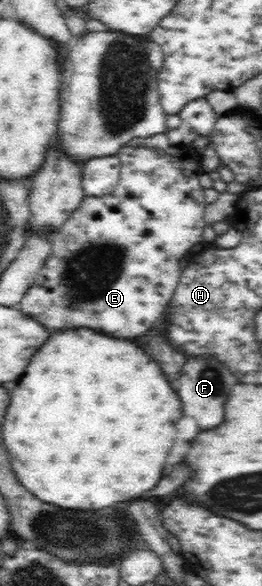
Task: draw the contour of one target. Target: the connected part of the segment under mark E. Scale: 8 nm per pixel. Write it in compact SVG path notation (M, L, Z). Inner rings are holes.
M184 145L167 148L152 148L142 146L128 146L121 148L116 156L121 162L121 173L119 184L107 195L101 197L91 197L85 195L80 206L72 211L71 217L59 228L58 232L51 236L52 252L44 261L44 266L40 268L39 273L35 276L31 287L26 291L22 300L16 305L20 312L26 317L32 317L32 320L40 322L49 330L58 331L66 330L69 327L91 327L92 330L104 330L104 334L114 335L116 338L136 338L144 332L149 332L156 324L156 320L162 318L167 311L174 291L180 282L182 266L180 260L191 256L191 248L198 243L204 243L202 231L206 226L203 221L204 208L206 208L204 188L200 185L200 175L204 173L201 163L200 154L194 148Z

